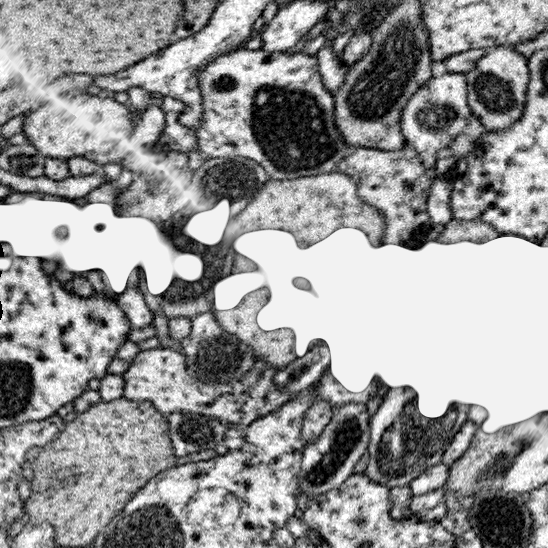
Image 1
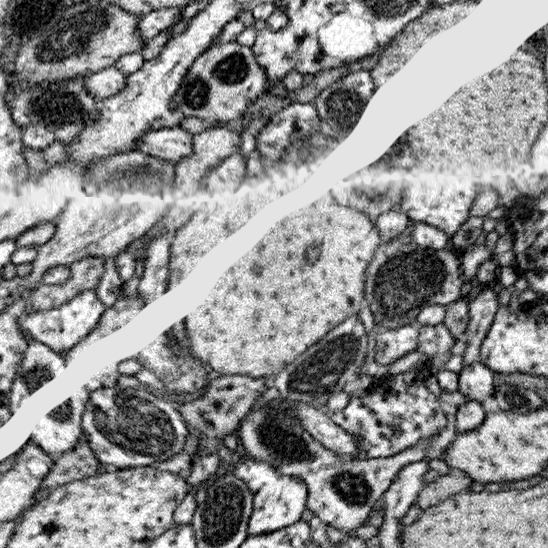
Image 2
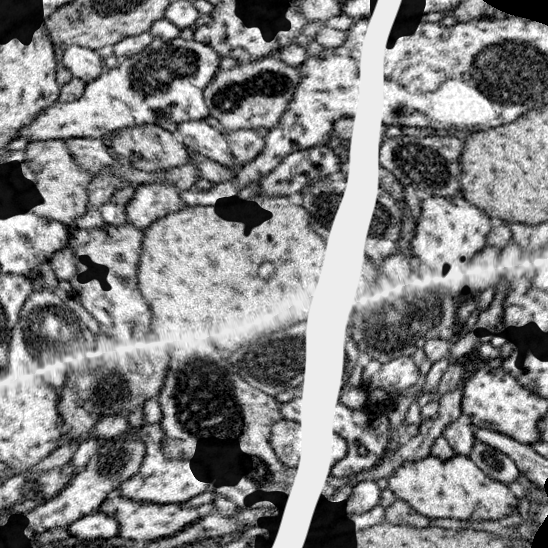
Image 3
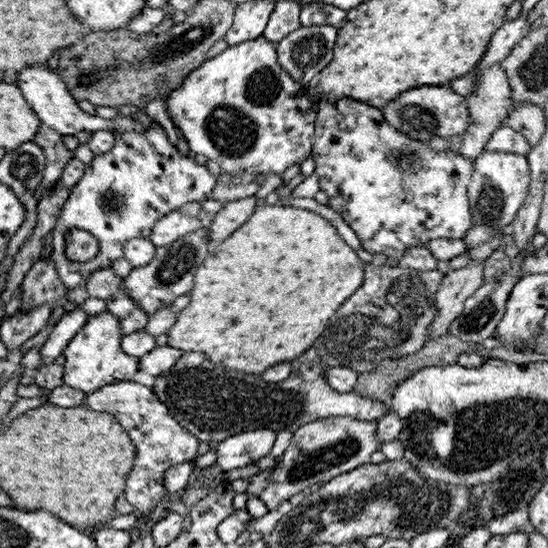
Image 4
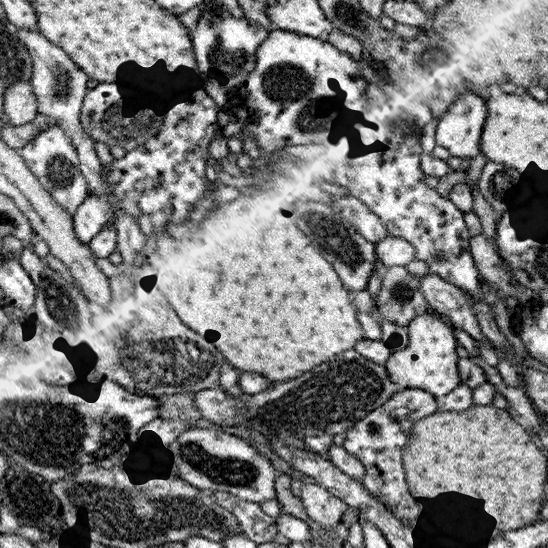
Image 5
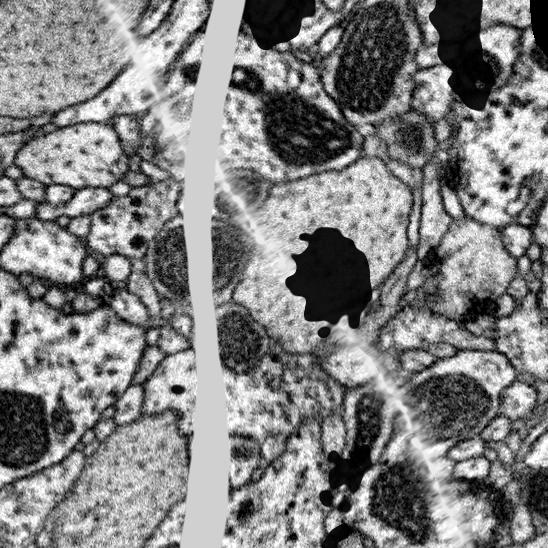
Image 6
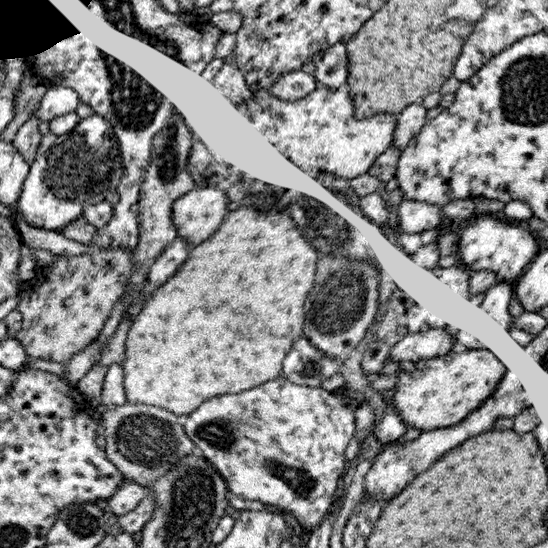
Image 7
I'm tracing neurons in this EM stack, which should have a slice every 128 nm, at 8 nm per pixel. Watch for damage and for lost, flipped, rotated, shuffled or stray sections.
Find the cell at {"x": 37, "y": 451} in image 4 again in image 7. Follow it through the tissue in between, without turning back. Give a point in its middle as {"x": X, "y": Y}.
{"x": 408, "y": 48}

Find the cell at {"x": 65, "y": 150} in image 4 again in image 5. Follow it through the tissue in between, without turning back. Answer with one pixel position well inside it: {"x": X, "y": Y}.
{"x": 476, "y": 163}

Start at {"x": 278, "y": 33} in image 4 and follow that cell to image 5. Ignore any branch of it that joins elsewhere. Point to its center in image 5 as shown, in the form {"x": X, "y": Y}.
{"x": 252, "y": 0}

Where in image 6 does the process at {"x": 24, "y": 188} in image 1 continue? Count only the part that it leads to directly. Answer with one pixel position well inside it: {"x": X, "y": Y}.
{"x": 87, "y": 200}

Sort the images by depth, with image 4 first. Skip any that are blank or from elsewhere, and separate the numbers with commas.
4, 5, 2, 3, 1, 6, 7

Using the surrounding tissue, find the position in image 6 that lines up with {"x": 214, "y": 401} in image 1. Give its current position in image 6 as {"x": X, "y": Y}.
{"x": 247, "y": 404}

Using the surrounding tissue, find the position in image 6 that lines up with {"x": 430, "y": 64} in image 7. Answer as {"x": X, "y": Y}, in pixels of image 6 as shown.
{"x": 115, "y": 467}

